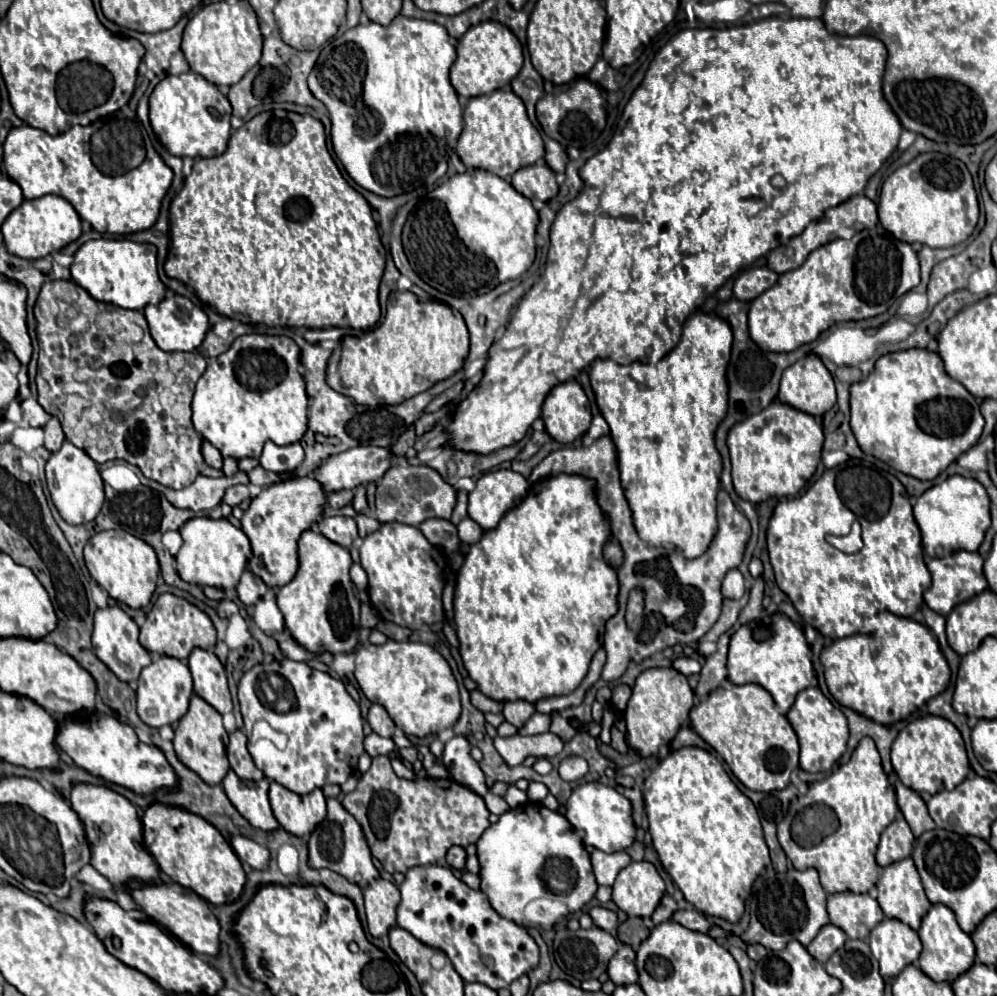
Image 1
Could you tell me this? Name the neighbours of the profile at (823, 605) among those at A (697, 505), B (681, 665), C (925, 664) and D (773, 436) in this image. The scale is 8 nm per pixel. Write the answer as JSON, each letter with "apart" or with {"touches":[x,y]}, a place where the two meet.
{"A":"apart","B":"apart","C":{"touches":[894,613]},"D":{"touches":[797,494]}}

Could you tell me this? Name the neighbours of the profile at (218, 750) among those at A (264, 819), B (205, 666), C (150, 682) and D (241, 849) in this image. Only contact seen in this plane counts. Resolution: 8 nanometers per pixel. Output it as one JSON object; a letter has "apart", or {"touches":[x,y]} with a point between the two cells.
{"A":{"touches":[225,775]},"B":{"touches":[208,703]},"C":{"touches":[187,710]},"D":"apart"}

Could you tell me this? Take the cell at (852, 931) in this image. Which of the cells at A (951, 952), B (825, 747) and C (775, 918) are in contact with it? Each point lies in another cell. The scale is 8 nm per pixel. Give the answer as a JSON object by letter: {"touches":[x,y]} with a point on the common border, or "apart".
{"A":"apart","B":"apart","C":{"touches":[827,909]}}

